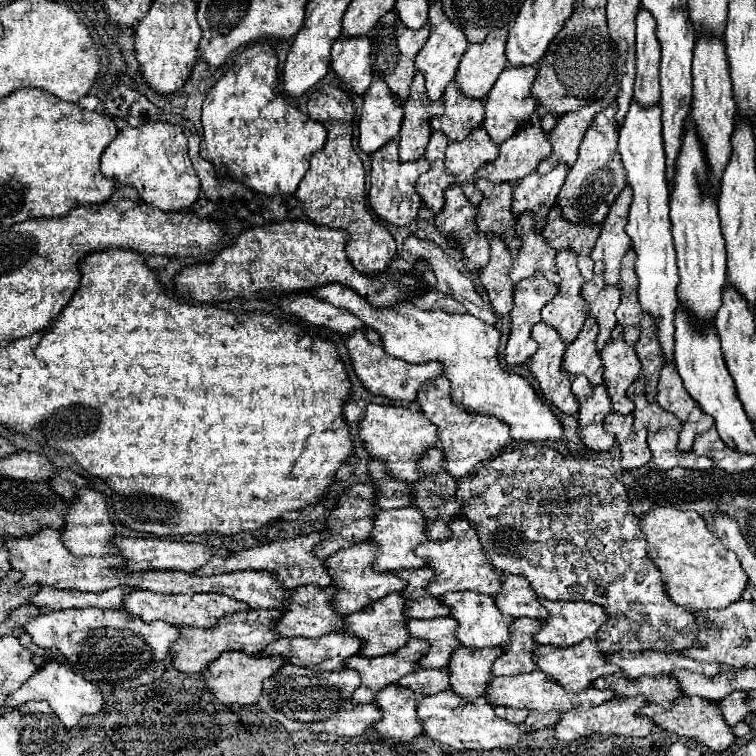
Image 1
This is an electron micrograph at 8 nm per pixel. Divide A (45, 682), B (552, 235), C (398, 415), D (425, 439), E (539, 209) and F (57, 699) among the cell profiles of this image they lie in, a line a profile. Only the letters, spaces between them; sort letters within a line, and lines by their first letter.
A F
B
C D
E

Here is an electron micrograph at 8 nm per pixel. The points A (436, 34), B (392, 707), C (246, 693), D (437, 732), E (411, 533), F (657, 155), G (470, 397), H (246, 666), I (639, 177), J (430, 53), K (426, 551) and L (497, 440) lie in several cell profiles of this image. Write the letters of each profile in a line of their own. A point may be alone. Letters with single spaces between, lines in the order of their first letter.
A J
B
C H
D
E
F I
G
K
L

